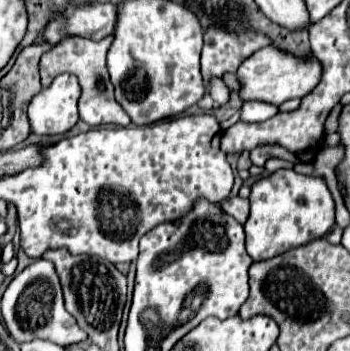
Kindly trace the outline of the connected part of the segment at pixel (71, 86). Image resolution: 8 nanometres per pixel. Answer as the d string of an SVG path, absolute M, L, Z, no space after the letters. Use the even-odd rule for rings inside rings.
M60 74L52 86L44 88L28 106L32 132L38 136L66 134L80 120L80 84L72 74Z

